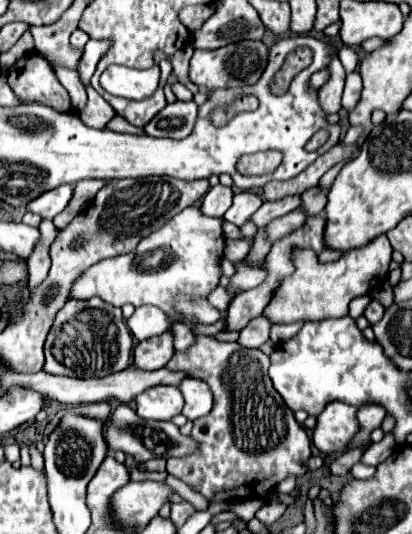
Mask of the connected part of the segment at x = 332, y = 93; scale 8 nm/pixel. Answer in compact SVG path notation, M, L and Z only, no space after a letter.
M332 52L330 64L326 66L326 70L330 72L330 80L318 90L318 102L320 102L320 106L324 108L326 114L334 114L334 112L338 112L342 108L340 106L340 96L342 96L344 76L346 76L336 52Z

